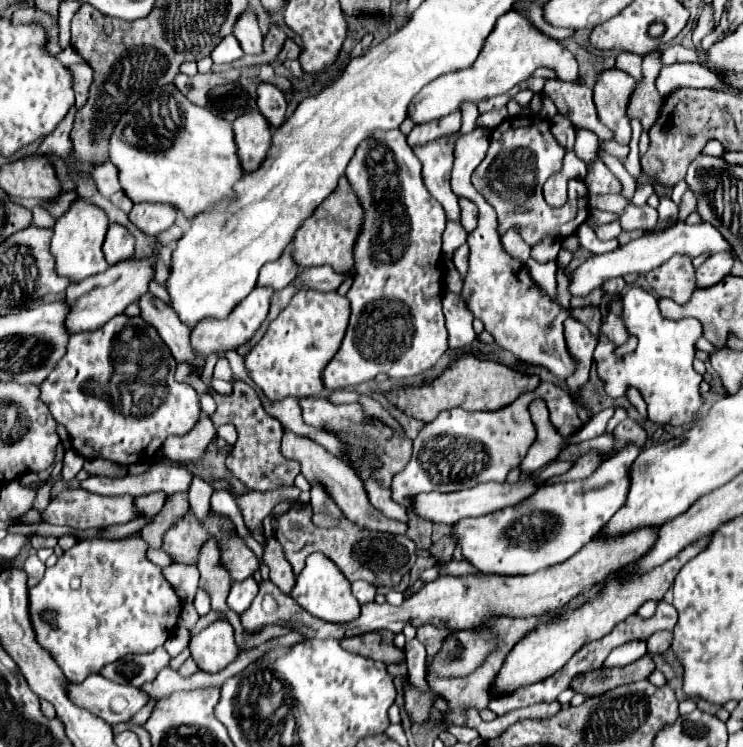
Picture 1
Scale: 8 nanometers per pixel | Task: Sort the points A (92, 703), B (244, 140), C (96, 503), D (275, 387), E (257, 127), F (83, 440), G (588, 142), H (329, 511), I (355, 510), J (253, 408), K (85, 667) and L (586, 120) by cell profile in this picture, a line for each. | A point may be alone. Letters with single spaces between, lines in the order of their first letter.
A
B E
C
D
F
G
H
I
J
K
L

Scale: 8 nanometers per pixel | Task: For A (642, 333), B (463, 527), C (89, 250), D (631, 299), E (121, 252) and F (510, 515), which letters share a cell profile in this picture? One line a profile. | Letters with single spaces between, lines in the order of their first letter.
A D
B F
C
E

